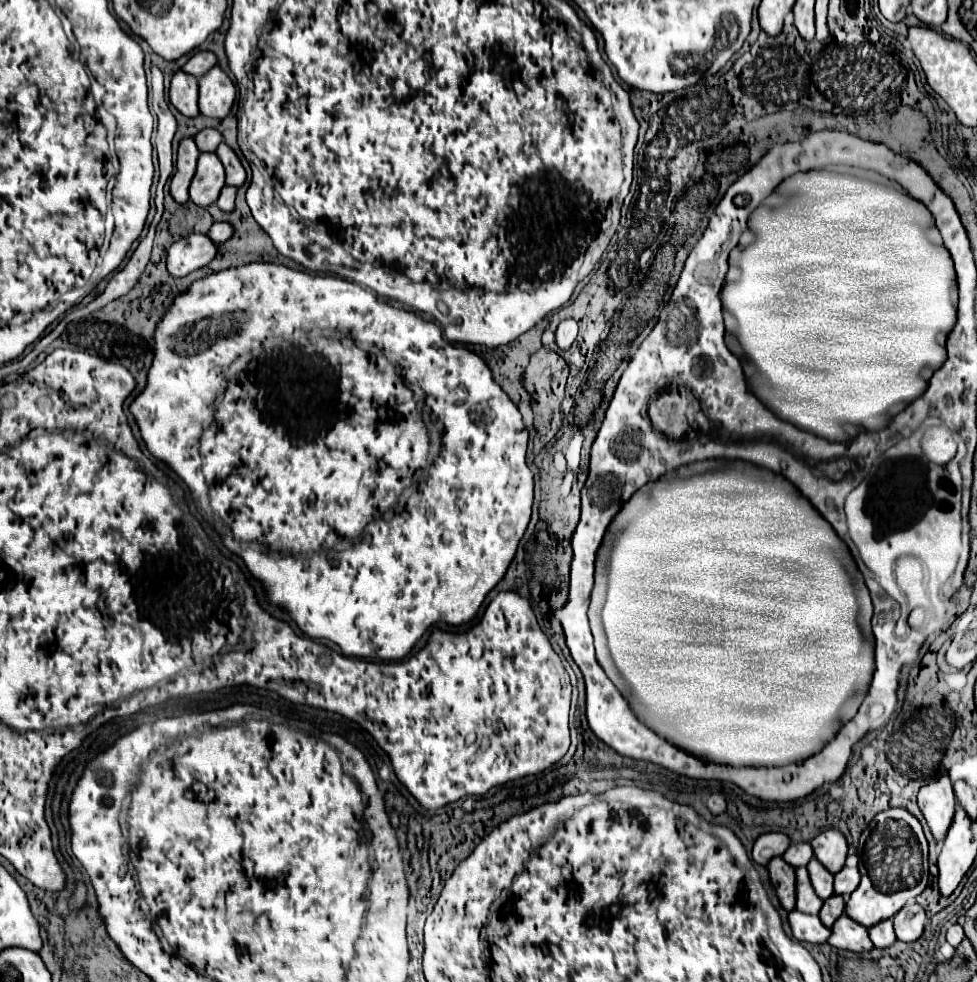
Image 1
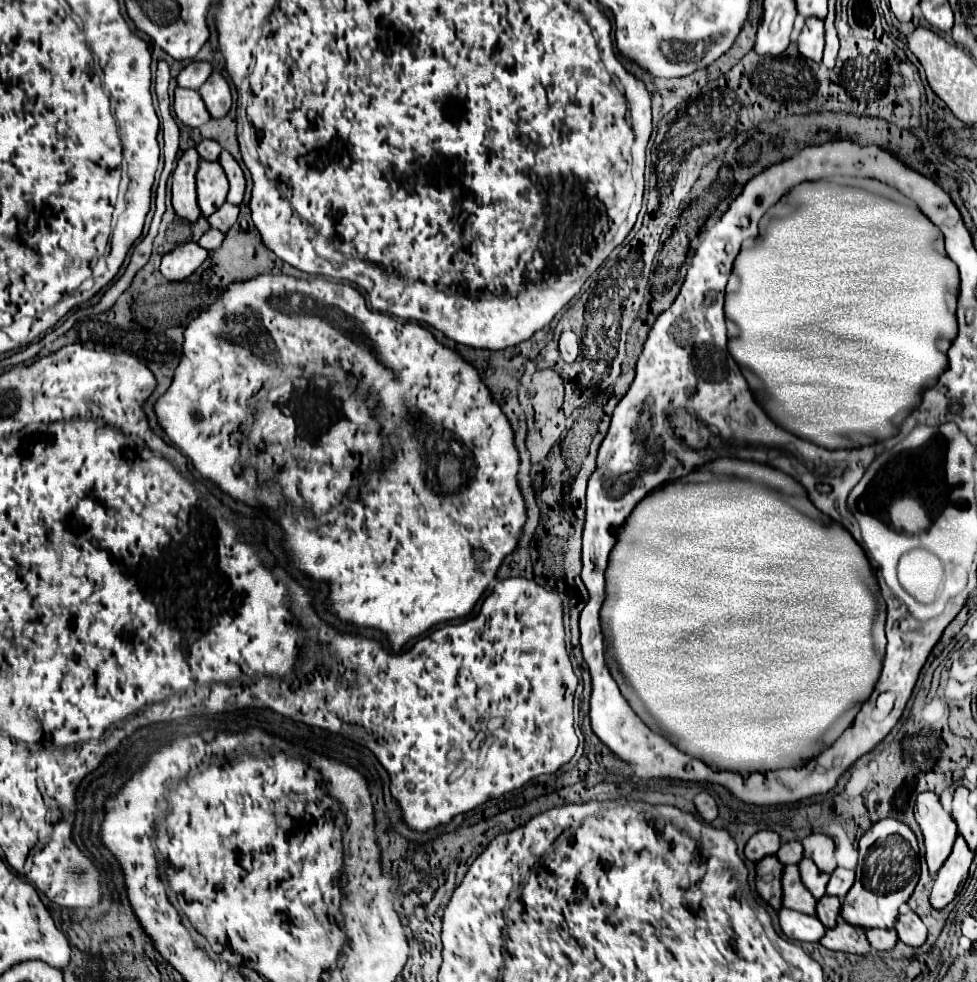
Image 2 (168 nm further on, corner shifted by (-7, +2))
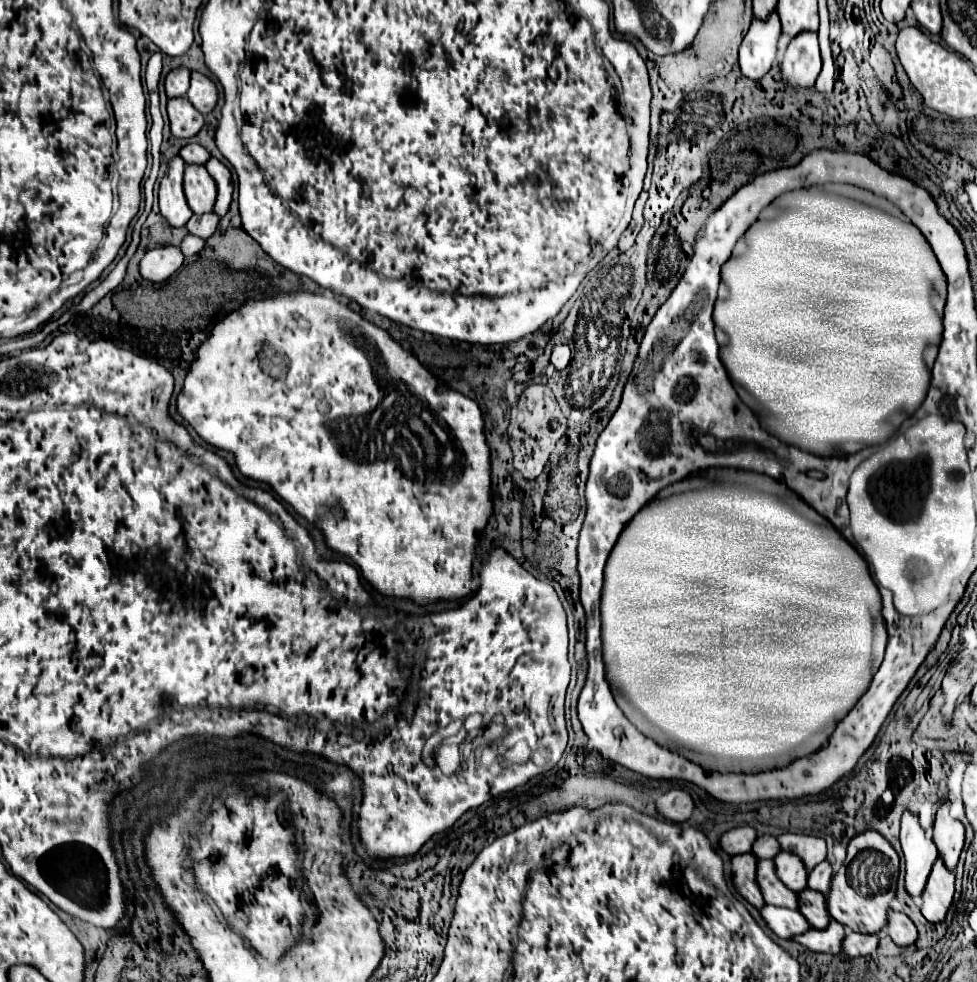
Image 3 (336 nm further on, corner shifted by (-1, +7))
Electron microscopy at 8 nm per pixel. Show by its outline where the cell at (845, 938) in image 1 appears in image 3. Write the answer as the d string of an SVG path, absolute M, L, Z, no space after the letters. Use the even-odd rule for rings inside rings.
M830 919L830 923L828 923L826 929L808 929L806 933L796 935L794 941L798 941L804 947L808 947L810 951L838 955L838 953L842 953L844 925L836 923L834 919Z

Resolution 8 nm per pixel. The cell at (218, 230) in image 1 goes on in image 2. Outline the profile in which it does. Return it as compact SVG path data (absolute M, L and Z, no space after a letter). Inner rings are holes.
M208 230L200 240L198 240L198 244L204 248L204 250L216 250L220 244L222 244L222 240L224 240L224 234L222 232L218 232L218 230Z

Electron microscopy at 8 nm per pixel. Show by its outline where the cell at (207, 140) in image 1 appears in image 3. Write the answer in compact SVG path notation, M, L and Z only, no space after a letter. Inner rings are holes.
M188 143L180 149L180 157L186 161L186 163L196 163L196 165L204 165L208 159L210 159L210 153L198 145L198 143Z

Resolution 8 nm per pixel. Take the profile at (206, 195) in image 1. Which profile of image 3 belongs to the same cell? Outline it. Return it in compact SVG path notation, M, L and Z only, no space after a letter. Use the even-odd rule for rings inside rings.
M188 165L184 171L184 191L190 209L198 215L212 211L216 203L216 183L204 165Z

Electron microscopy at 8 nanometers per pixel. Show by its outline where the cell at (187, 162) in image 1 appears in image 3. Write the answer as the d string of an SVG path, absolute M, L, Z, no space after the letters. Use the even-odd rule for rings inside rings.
M174 157L168 163L168 173L164 175L158 191L158 201L160 201L160 213L166 217L166 221L172 227L184 227L188 219L192 217L192 211L186 203L184 195L184 159Z

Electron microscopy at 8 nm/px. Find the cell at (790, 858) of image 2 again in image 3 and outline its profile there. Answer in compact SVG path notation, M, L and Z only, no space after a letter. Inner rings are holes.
M760 835L752 847L752 853L758 855L758 859L774 859L780 851L778 839L772 835Z

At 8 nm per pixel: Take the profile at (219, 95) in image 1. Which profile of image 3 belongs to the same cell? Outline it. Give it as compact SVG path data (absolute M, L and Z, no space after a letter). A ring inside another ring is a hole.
M194 71L186 97L190 99L190 103L200 113L208 115L216 107L216 103L218 103L218 87L216 87L216 83L212 79L208 79L206 75Z

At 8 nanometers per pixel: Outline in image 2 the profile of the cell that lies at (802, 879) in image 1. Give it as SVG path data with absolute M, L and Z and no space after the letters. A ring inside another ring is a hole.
M784 866L784 908L798 910L802 914L816 912L816 898L804 888L796 866Z

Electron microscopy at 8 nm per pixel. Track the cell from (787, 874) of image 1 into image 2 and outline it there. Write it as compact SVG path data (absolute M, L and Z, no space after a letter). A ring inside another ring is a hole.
M766 856L756 864L756 892L774 910L782 908L782 864L776 856Z

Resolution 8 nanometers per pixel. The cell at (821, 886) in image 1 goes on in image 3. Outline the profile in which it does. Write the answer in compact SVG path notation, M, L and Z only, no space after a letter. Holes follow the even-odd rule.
M780 853L774 859L778 863L778 877L786 887L790 887L794 893L804 891L808 887L808 869L802 863L798 855L792 853Z

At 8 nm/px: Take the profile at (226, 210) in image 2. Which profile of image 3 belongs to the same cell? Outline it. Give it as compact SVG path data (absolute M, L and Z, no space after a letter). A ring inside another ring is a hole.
M210 211L210 213L204 213L204 215L194 215L194 217L186 223L186 227L188 227L188 231L190 231L192 235L198 235L198 237L202 237L202 239L208 239L210 235L214 235L220 219L222 219L220 215L214 215L214 211Z

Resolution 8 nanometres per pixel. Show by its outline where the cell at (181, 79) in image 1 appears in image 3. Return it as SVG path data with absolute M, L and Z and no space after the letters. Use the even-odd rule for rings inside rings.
M176 97L168 101L168 117L170 129L174 137L192 137L204 125L204 115L194 109L188 97Z

